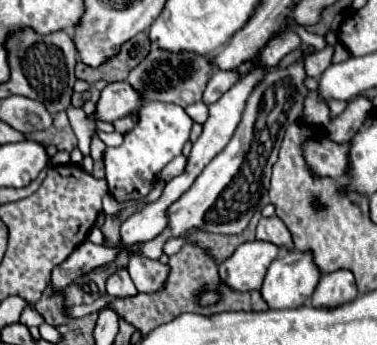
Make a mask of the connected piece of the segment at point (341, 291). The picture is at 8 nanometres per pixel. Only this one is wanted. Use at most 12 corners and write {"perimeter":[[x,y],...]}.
{"perimeter":[[354,274],[320,276],[312,304],[342,304],[358,296]]}

